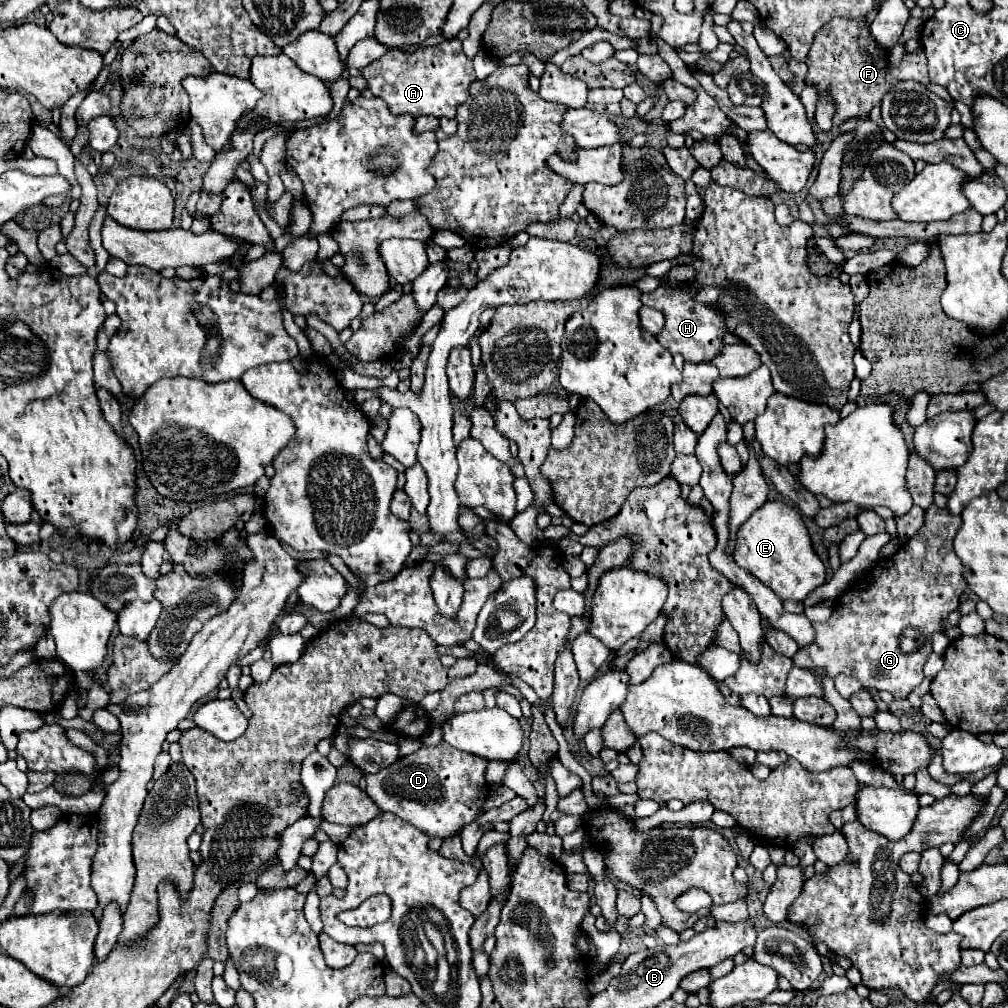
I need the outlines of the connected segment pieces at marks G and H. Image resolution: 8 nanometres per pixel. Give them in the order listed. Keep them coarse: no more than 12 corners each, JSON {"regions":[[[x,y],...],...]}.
{"regions":[[[959,516],[839,600],[795,666],[907,698],[959,608]],[[693,284],[659,286],[643,304],[663,312],[657,340],[685,362],[711,362],[727,324]]]}

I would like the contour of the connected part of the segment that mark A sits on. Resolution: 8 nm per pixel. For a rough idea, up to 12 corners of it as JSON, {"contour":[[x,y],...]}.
{"contour":[[461,40],[361,68],[391,114],[455,116],[475,80]]}

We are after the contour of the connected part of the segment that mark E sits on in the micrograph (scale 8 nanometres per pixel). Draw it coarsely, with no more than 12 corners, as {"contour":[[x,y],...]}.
{"contour":[[767,500],[733,558],[781,600],[825,582],[801,514]]}

